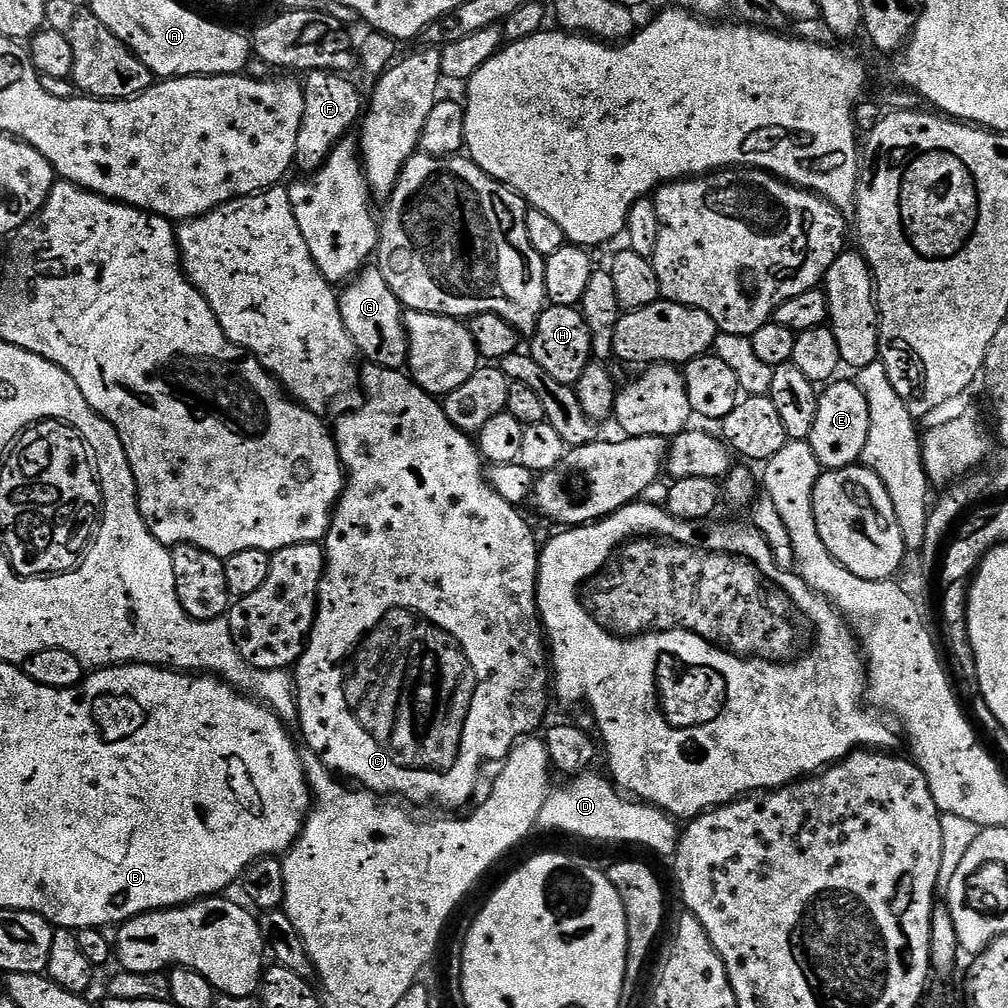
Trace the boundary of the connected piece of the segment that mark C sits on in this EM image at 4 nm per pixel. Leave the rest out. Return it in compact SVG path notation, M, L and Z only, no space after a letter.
M368 364L368 365L367 365L367 367L365 367L365 369L366 369L366 370L365 370L365 372L364 372L364 369L363 369L363 372L362 372L362 388L363 388L363 384L364 384L364 392L365 392L365 394L366 394L366 395L368 395L368 401L366 401L366 402L365 402L365 404L364 404L364 405L362 405L362 406L361 406L361 408L356 408L356 409L354 409L354 410L353 410L353 412L348 412L348 413L346 413L346 414L345 414L345 416L344 416L344 417L342 417L342 418L341 418L341 420L340 420L340 421L338 421L338 422L337 422L337 424L336 424L336 428L335 428L335 424L334 424L334 435L335 435L335 438L336 438L336 449L337 449L337 450L338 450L338 454L339 454L339 455L340 455L340 461L341 461L341 462L343 462L343 463L344 463L344 470L345 470L345 473L346 473L346 483L345 483L345 485L344 485L344 493L343 493L343 494L341 494L341 496L340 496L340 501L338 501L338 502L337 502L337 504L336 504L336 511L335 511L335 512L333 512L333 513L332 513L332 521L331 521L331 522L330 522L330 526L329 526L329 527L328 527L328 535L327 535L327 536L325 536L325 537L324 537L324 539L323 539L323 541L322 541L322 543L323 543L323 545L324 545L324 577L323 577L323 578L322 578L322 582L321 582L321 583L320 583L320 597L319 597L319 598L318 598L318 606L317 606L317 607L316 607L316 621L315 621L315 622L314 622L314 626L313 626L313 627L312 627L312 633L310 633L310 634L309 634L309 635L308 635L308 644L307 644L307 645L306 645L306 646L305 646L305 648L304 648L304 653L303 653L303 654L302 654L302 655L301 655L301 656L300 656L300 661L298 661L298 663L296 663L296 665L295 665L295 666L294 666L294 679L295 679L295 681L296 681L296 711L297 711L297 713L298 713L298 725L299 725L299 724L300 724L300 732L301 732L301 734L302 734L302 735L304 735L304 740L305 740L305 742L306 742L306 743L308 743L308 749L307 749L307 751L308 751L308 752L309 752L309 753L311 753L311 755L314 755L314 756L317 756L317 758L318 758L318 759L320 759L320 760L321 760L321 762L322 762L322 763L324 763L324 765L326 765L326 766L327 766L327 767L328 767L328 771L329 771L329 772L331 772L331 773L333 773L333 774L335 774L335 775L336 775L336 776L337 776L337 777L340 777L340 778L343 778L343 779L344 779L344 780L345 780L345 781L348 781L348 782L351 782L351 783L352 783L352 784L353 784L353 785L356 785L356 786L359 786L359 787L360 787L360 788L361 788L361 789L364 789L364 790L367 790L367 791L369 791L369 792L374 792L374 793L377 793L377 794L379 794L379 795L380 795L380 796L381 796L381 797L384 797L384 798L388 798L388 797L391 797L391 795L390 795L390 794L391 794L391 792L393 792L393 794L394 794L394 795L396 795L396 796L401 796L401 798L400 798L400 797L396 797L396 798L399 798L399 799L400 799L400 800L401 800L401 801L404 801L404 800L413 800L413 802L414 802L414 803L416 803L416 804L428 804L428 803L432 803L432 804L437 804L437 806L438 806L438 807L440 807L440 808L460 808L460 807L462 807L462 806L463 806L463 804L464 804L464 803L466 803L466 802L467 802L467 800L468 800L468 799L470 799L470 798L471 798L471 796L472 796L472 795L474 795L474 794L475 794L475 792L476 792L476 783L478 783L478 782L479 782L479 780L480 780L480 767L482 767L482 766L483 766L483 764L488 764L488 763L490 763L490 762L491 762L491 760L496 760L496 761L495 761L495 762L500 762L500 761L503 761L503 760L504 760L504 759L505 759L505 757L507 757L507 755L508 755L508 753L509 753L509 752L511 752L511 751L512 751L512 749L513 749L513 748L515 748L515 747L516 747L516 745L517 745L517 744L519 744L519 743L520 743L520 741L521 741L521 740L523 740L523 739L525 739L525 738L528 738L528 737L531 737L531 736L532 736L532 735L533 735L533 733L535 733L535 732L532 732L532 731L534 731L534 730L535 730L535 728L536 728L536 727L538 727L538 726L539 726L539 724L540 724L540 723L542 723L542 722L543 722L543 720L544 720L544 715L546 715L546 714L547 714L547 712L548 712L548 692L549 692L549 696L550 696L550 648L549 648L549 645L548 645L548 644L547 644L547 643L546 643L546 633L545 633L545 631L544 631L544 626L543 626L543 623L542 623L542 621L541 621L541 618L540 618L540 607L539 607L539 606L538 606L538 605L537 605L537 604L536 604L536 583L537 583L537 582L538 582L538 578L539 578L539 577L540 577L540 553L541 553L541 549L540 549L540 548L539 548L539 547L537 547L537 546L536 546L536 544L535 544L535 534L534 534L534 532L533 532L533 529L534 529L534 528L533 528L533 525L532 525L532 524L530 524L530 525L528 525L528 524L527 524L527 522L526 522L526 521L524 521L524 516L523 516L523 514L522 514L522 513L520 513L520 512L523 512L523 511L521 511L521 509L520 509L520 508L519 508L519 507L517 507L517 505L515 505L515 504L511 504L511 503L510 503L510 502L506 502L506 498L502 498L502 494L498 494L498 490L494 490L494 489L493 489L493 488L492 488L492 484L491 484L491 482L490 482L490 481L488 481L488 477L487 477L487 475L486 475L486 464L485 464L485 461L484 461L484 460L483 460L483 459L482 459L482 457L481 457L481 455L480 455L480 450L479 450L479 447L477 447L477 445L476 445L476 444L475 444L475 443L474 443L474 440L473 440L473 437L472 437L472 436L471 436L471 435L469 435L469 433L466 433L466 432L460 432L460 431L459 431L459 430L458 430L458 426L454 426L454 422L450 422L450 418L446 418L446 414L445 414L445 413L444 413L444 405L443 405L443 403L441 403L441 401L440 401L440 400L439 400L439 399L437 399L437 397L434 397L434 396L431 396L431 395L430 395L430 393L429 393L429 392L423 392L423 391L422 391L422 390L421 390L421 389L420 389L420 388L419 388L419 387L418 387L418 385L416 385L416 381L415 381L415 380L413 380L413 379L412 379L412 377L411 377L411 375L408 375L408 374L405 374L405 373L404 373L404 372L403 372L403 371L400 371L400 370L397 370L397 369L395 369L395 368L383 368L383 367L382 367L382 366L378 366L378 365L377 365L377 364Z

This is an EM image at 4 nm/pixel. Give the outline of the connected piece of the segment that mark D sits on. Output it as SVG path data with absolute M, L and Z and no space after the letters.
M589 770L581 775L573 776L567 781L565 788L549 791L548 801L542 806L538 824L542 829L549 828L552 832L565 832L568 836L581 836L584 840L613 840L616 844L641 844L660 856L675 857L678 843L677 821L669 816L663 808L655 808L653 804L633 802L625 793L616 787L607 775L595 776Z

